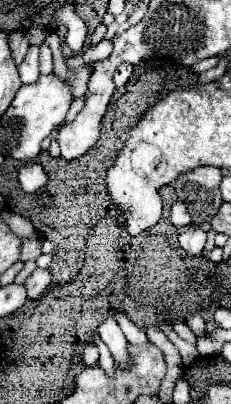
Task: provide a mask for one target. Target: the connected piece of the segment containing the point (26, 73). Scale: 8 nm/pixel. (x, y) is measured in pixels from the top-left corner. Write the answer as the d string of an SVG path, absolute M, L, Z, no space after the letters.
M29 46L29 52L26 53L22 64L18 66L18 72L22 84L33 84L33 82L37 82L37 76L39 76L38 46Z

